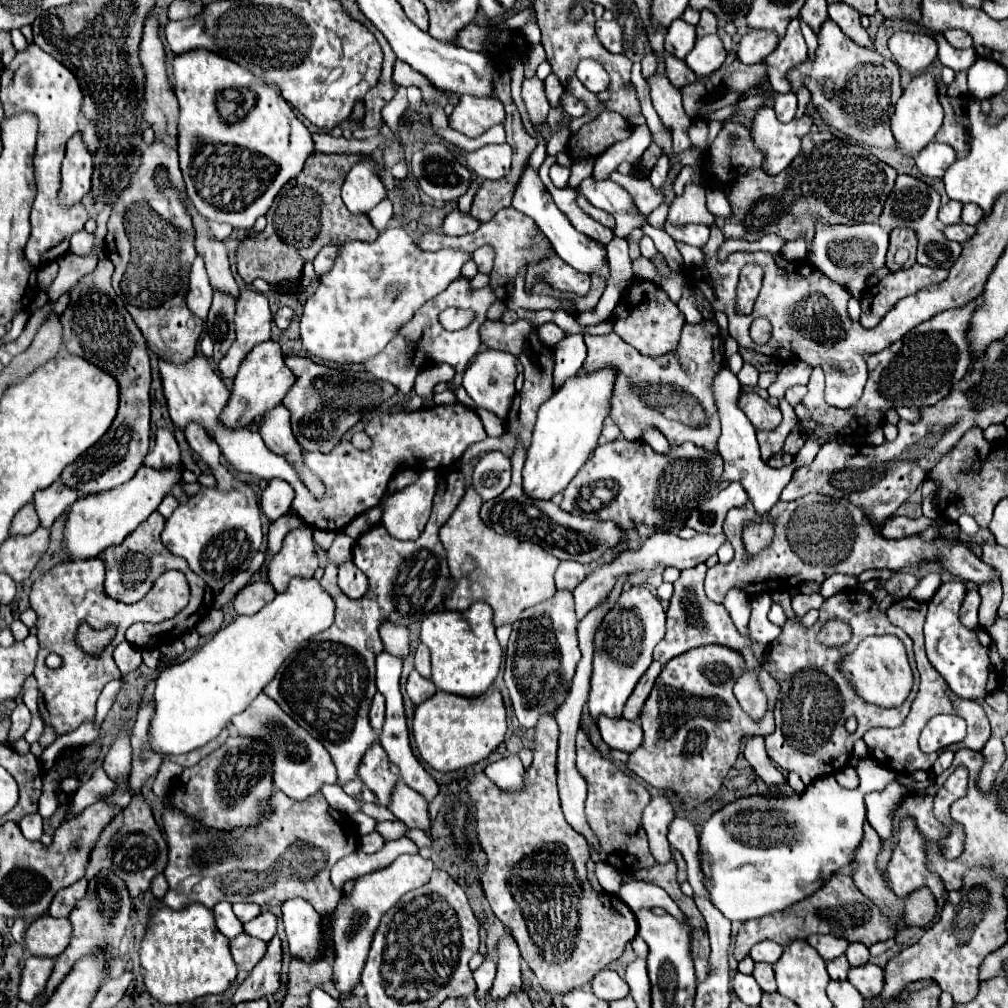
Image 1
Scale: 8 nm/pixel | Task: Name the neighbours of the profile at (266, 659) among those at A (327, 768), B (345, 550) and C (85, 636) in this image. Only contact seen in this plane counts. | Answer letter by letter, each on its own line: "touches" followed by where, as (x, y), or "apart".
A: touches (243, 710)
B: apart
C: apart

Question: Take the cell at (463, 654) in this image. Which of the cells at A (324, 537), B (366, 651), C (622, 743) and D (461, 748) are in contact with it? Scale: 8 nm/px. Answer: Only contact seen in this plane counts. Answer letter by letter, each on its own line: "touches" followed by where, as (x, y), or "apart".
A: apart
B: touches (428, 615)
C: apart
D: touches (464, 695)

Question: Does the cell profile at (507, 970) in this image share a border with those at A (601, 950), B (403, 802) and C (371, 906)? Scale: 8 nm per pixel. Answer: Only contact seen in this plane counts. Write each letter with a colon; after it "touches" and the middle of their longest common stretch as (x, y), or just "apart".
A: touches (515, 941)
B: apart
C: apart

